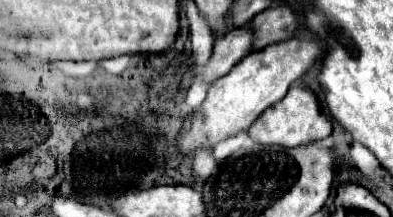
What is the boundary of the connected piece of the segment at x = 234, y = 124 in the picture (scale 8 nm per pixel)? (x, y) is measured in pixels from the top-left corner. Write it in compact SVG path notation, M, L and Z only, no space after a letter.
M289 39L273 43L259 51L251 51L241 63L237 63L225 77L217 79L203 101L201 109L185 119L185 127L179 137L179 151L189 155L199 147L211 147L213 143L237 135L253 125L253 121L271 105L281 101L297 79L301 79L311 65L323 55L323 43L317 39Z

